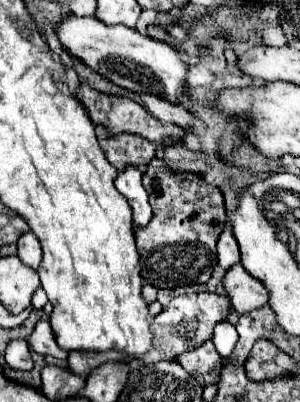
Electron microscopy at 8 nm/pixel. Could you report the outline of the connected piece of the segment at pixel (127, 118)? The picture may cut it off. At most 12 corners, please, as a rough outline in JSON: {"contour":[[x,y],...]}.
{"contour":[[80,83],[92,123],[112,137],[134,133],[148,141],[178,141],[174,123],[160,123],[128,97]]}

